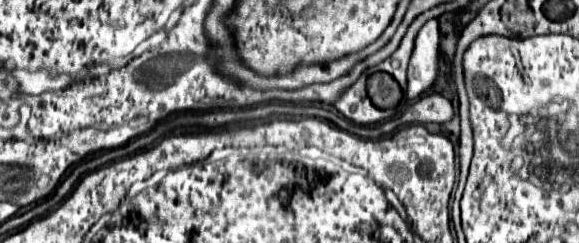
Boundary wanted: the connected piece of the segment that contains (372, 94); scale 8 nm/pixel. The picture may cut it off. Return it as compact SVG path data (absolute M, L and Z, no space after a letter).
M369 75L367 77L367 95L373 101L373 105L387 109L387 107L395 107L401 97L403 91L399 87L399 83L395 83L395 79L391 79L391 75Z

